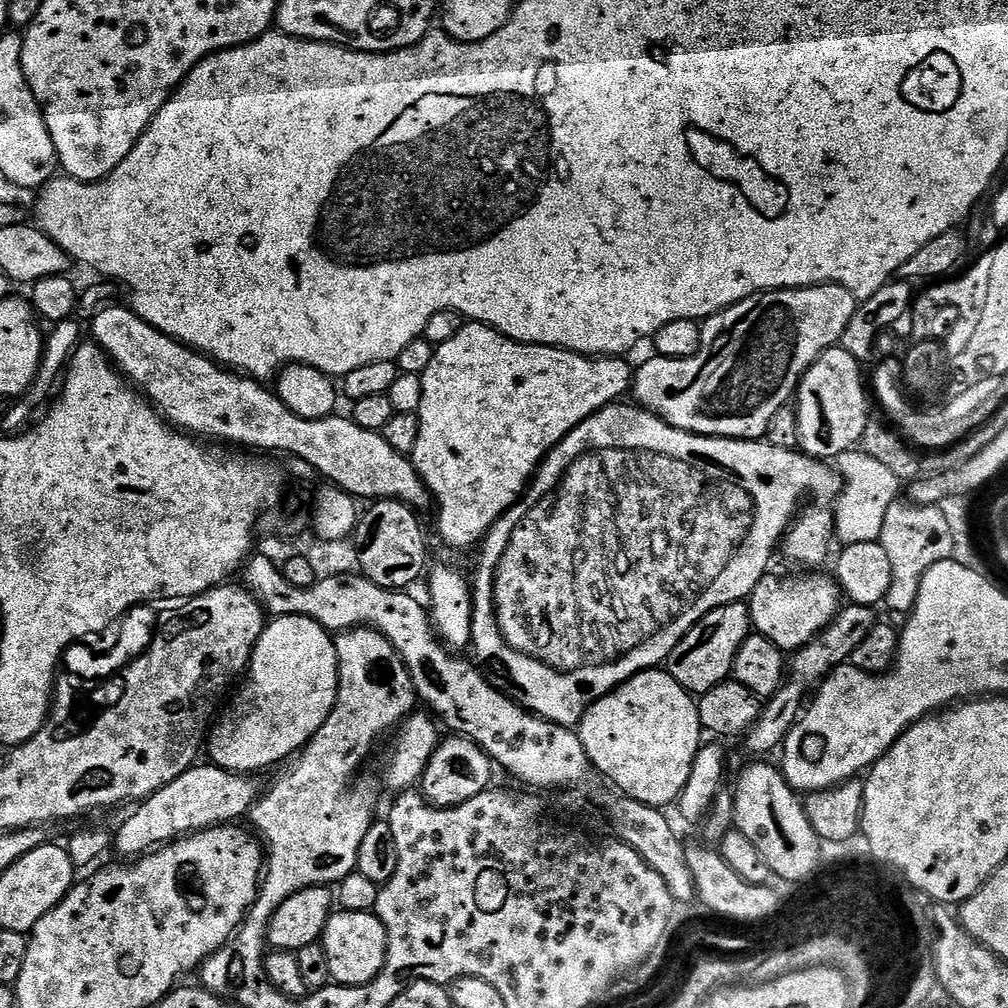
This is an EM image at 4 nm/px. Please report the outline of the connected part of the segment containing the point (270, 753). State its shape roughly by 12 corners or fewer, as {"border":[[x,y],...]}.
{"border":[[277,616],[206,752],[260,774],[332,713],[335,639]]}

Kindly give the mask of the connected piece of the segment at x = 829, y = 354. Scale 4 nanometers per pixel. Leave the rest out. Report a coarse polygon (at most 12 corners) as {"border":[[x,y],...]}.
{"border":[[828,348],[794,397],[799,451],[835,461],[870,417],[861,361]]}

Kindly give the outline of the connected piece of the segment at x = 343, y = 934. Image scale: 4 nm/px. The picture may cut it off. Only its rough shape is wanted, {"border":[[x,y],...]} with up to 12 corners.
{"border":[[333,911],[322,943],[337,985],[369,984],[388,953],[371,912]]}

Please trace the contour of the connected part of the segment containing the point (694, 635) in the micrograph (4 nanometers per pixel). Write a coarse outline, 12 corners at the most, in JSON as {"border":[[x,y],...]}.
{"border":[[747,603],[710,610],[666,671],[693,694],[732,676],[753,631]]}

